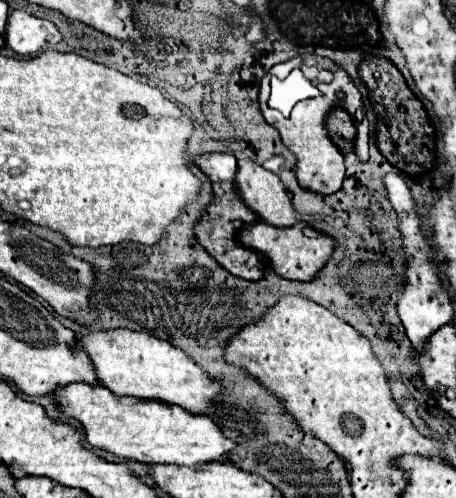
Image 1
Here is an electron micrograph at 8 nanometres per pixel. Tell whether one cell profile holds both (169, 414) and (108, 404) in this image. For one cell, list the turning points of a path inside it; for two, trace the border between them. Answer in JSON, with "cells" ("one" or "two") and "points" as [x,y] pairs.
{"cells":"one","points":[[147,410]]}

